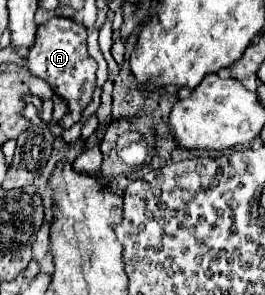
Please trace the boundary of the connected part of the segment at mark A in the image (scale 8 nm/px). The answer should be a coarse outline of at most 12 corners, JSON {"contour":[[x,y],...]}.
{"contour":[[54,16],[38,26],[30,72],[68,102],[64,128],[92,100],[98,64],[88,30]]}

